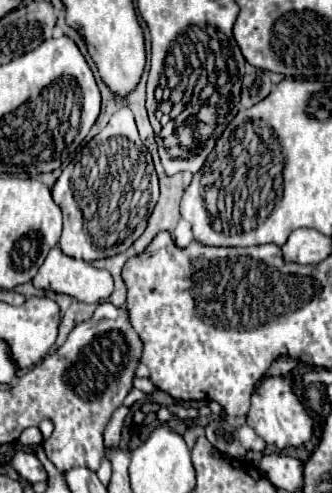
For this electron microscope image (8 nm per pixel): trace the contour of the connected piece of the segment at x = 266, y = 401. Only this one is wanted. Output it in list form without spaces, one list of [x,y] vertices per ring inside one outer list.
[[[281,356],[277,358],[271,368],[261,376],[259,388],[251,396],[251,408],[247,412],[247,426],[251,426],[269,446],[277,446],[277,450],[287,448],[301,448],[311,436],[315,428],[315,420],[307,406],[293,390],[291,370],[297,366],[295,358]]]

